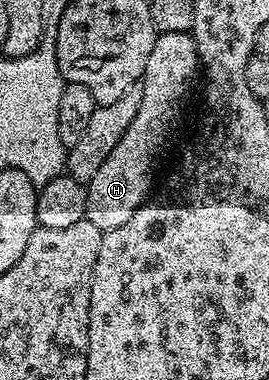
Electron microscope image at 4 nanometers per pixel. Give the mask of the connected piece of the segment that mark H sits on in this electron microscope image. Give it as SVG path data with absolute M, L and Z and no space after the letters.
M160 33L158 35L142 74L139 112L136 113L135 120L128 126L127 132L120 138L119 144L112 150L111 156L103 162L99 172L87 184L88 204L85 218L86 221L99 227L102 232L114 230L129 222L131 216L148 199L147 194L151 186L151 180L147 177L147 174L157 152L157 146L162 142L165 132L172 126L177 108L185 96L192 74L195 68L198 69L198 66L197 46L194 44L190 33Z

